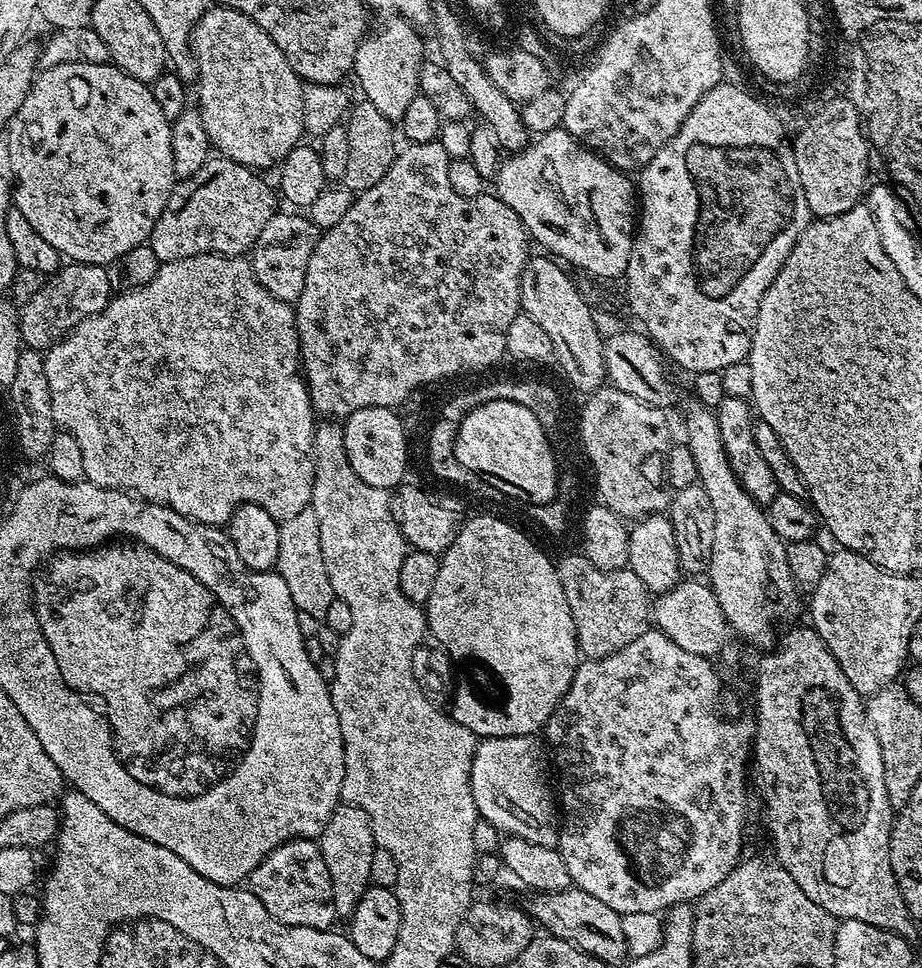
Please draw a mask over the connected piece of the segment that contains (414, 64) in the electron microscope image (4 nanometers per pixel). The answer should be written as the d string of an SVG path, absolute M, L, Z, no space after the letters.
M392 14L385 24L380 24L365 35L358 46L356 67L354 69L355 83L362 93L381 114L393 122L403 118L406 106L414 102L420 92L420 70L425 63L424 44L420 41L421 33L409 20Z

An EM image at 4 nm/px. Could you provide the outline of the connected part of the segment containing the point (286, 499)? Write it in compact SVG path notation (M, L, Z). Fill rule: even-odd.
M211 252L194 258L163 261L158 274L154 274L146 286L129 288L126 292L113 295L101 312L78 322L67 336L47 349L44 361L46 380L50 382L55 425L57 429L78 438L86 465L84 479L91 484L97 484L100 488L119 488L144 500L166 504L186 518L213 526L227 525L237 508L244 504L262 506L266 514L281 522L293 518L311 505L316 465L312 451L318 416L312 406L308 385L304 383L296 313L289 301L279 300L260 284L247 259Z

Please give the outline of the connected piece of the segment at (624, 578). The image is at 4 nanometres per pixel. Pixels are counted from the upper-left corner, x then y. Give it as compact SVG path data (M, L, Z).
M583 554L564 556L555 561L555 566L562 582L562 594L566 594L566 606L570 606L570 614L574 618L581 657L590 660L606 658L622 650L622 646L630 646L634 638L649 632L653 623L653 601L648 588L642 586L642 578L638 578L631 568L613 572L598 570L598 566Z

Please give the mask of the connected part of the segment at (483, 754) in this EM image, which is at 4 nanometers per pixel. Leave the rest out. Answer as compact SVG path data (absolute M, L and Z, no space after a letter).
M507 736L506 738L484 738L477 743L470 770L470 786L474 794L479 819L490 822L501 834L526 838L538 846L556 848L560 842L561 813L558 811L558 796L554 791L554 780L548 777L544 765L546 748L539 744L536 736Z

